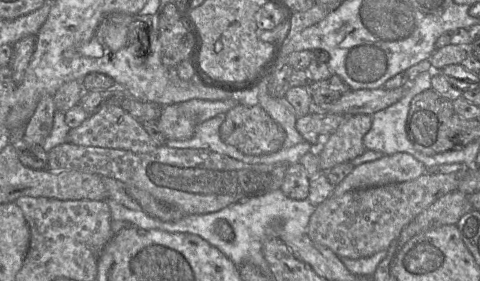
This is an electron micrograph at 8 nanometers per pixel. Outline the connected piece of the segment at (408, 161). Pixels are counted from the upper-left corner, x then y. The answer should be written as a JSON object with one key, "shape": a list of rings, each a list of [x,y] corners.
{"shape":[[[410,154],[384,155],[375,161],[356,166],[334,187],[332,196],[341,196],[358,189],[415,180],[425,172],[425,166]]]}

